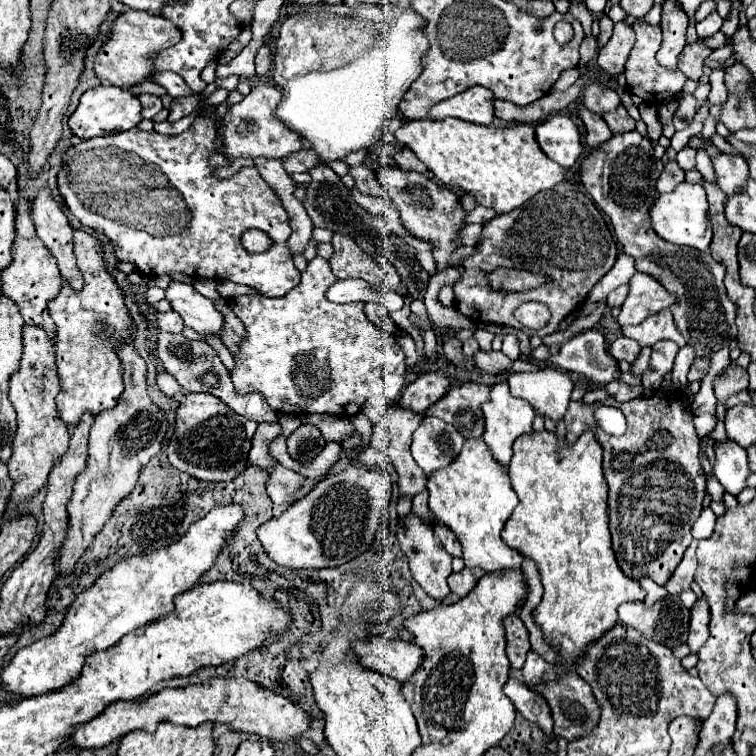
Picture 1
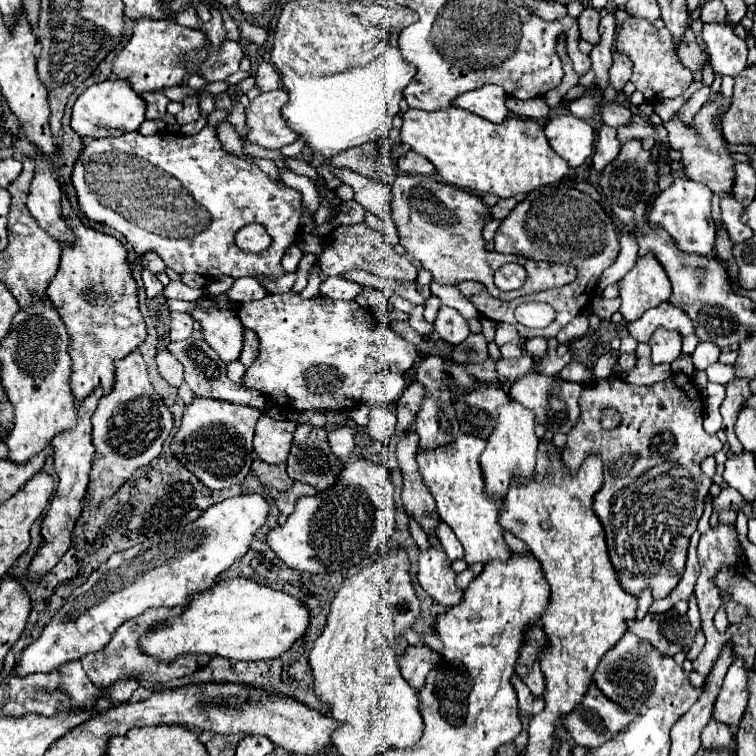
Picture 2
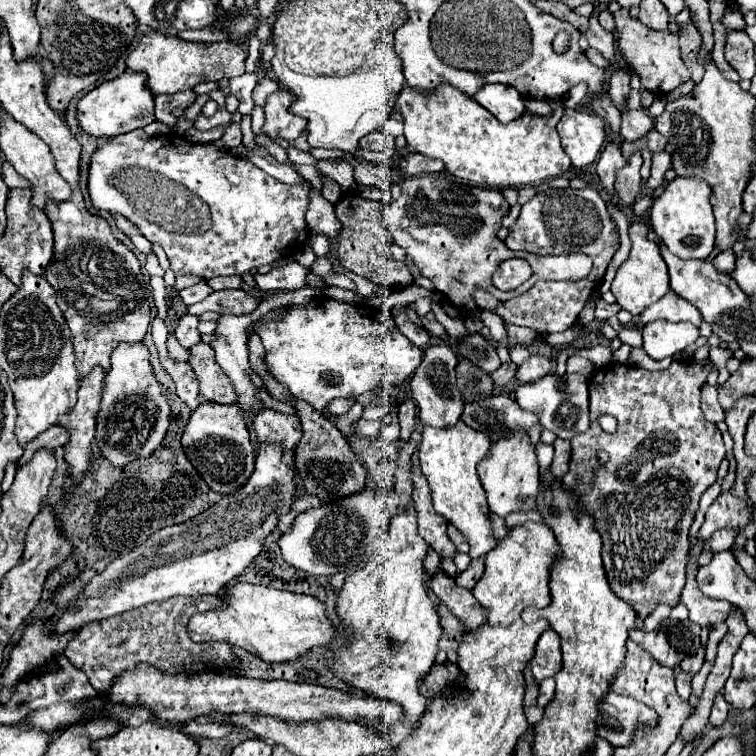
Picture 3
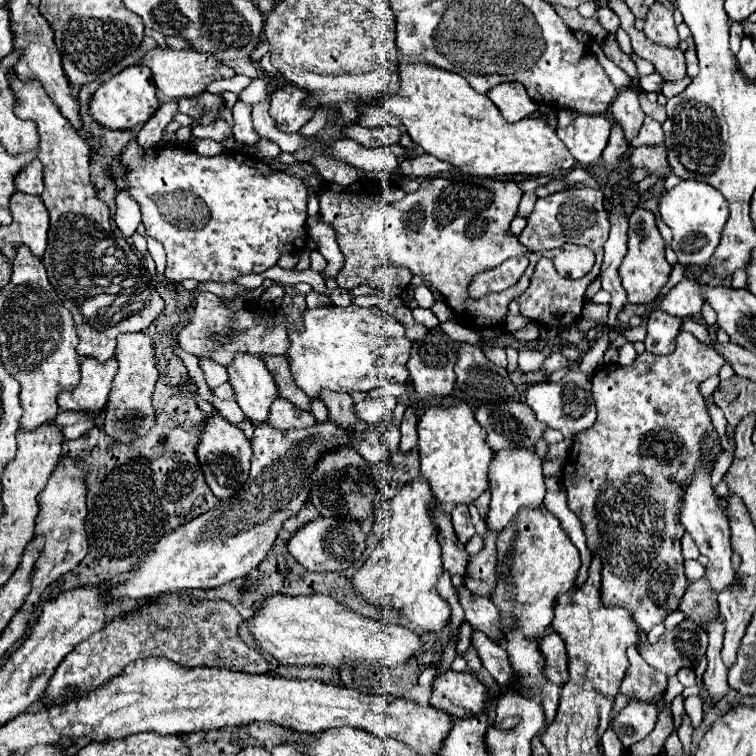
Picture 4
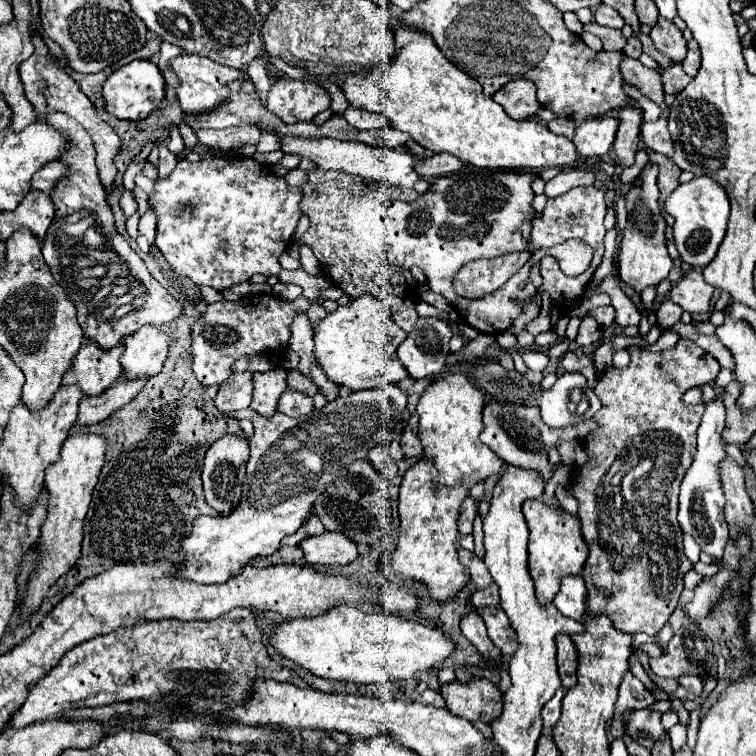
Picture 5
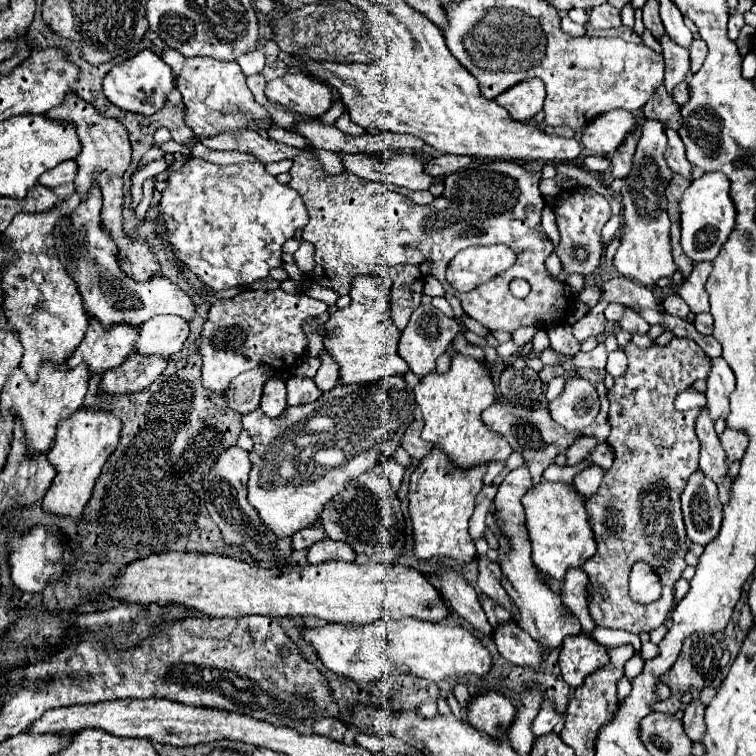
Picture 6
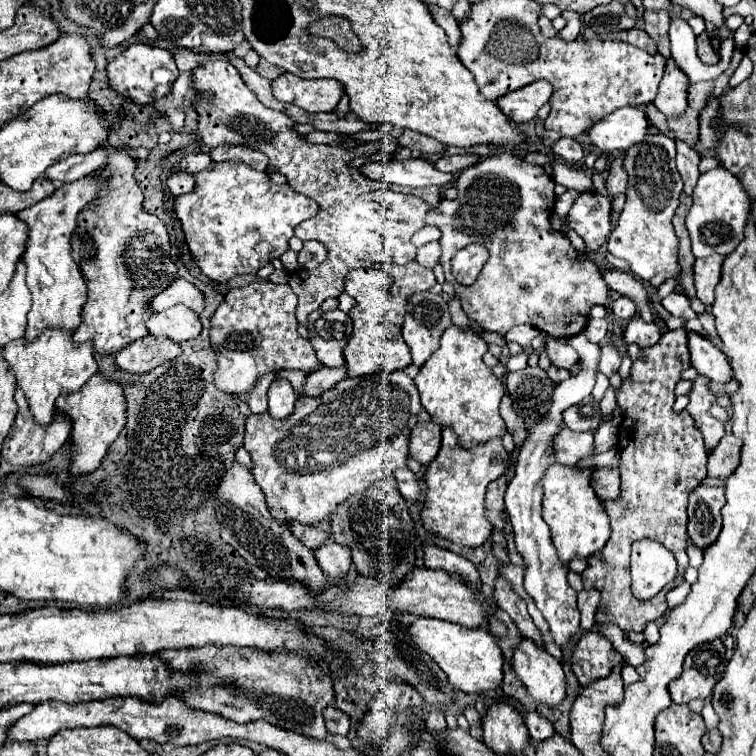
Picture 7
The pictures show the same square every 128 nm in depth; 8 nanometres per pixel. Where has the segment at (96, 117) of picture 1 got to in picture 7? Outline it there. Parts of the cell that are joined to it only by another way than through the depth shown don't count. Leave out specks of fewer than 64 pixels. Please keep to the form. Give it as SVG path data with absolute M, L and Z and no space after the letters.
M132 44L106 66L106 76L112 92L134 104L146 106L146 104L156 104L160 98L164 98L170 92L170 85L178 76L178 70L168 50L146 44Z

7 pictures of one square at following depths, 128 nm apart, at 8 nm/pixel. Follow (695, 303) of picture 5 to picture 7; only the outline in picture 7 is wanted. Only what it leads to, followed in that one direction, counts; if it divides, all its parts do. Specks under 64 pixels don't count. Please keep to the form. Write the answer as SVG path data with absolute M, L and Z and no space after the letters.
M708 256L698 258L694 264L694 286L696 286L696 298L710 306L714 300L714 288L720 282L720 264L724 262L724 256Z

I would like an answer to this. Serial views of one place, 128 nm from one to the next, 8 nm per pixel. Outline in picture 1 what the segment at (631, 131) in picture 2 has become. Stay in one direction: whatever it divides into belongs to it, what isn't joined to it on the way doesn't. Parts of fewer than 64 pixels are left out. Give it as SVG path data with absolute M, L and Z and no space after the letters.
M622 104L614 112L604 114L602 118L606 120L606 124L608 124L608 128L612 132L630 132L634 128L634 120L632 120L632 116L626 112L626 108Z

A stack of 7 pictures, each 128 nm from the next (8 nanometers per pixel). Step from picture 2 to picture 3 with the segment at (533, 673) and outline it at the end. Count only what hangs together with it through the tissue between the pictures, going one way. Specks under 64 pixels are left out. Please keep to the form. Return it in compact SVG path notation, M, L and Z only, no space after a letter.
M544 678L544 680L540 680L538 682L538 690L540 690L540 694L538 694L538 708L542 708L544 710L544 706L552 700L552 696L554 696L554 680L552 678Z

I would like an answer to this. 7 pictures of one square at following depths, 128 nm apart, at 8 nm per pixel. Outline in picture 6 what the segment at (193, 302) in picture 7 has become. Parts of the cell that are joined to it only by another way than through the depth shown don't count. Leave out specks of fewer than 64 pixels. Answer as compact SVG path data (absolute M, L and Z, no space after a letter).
M96 176L88 190L88 198L78 204L78 210L58 218L54 226L54 246L64 270L76 280L78 292L84 300L84 310L90 318L96 318L104 330L128 324L142 326L148 318L156 314L172 314L184 320L194 318L194 304L176 284L168 282L164 276L152 276L150 280L136 282L120 268L120 250L112 236L102 228L102 192L96 184Z

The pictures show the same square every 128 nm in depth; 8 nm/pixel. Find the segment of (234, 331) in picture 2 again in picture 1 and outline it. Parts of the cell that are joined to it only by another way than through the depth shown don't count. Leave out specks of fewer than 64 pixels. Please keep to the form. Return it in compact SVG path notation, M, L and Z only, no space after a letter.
M172 282L166 290L166 300L182 316L184 324L194 328L200 336L206 334L220 336L220 328L222 328L220 312L214 308L212 300L196 292L192 284Z

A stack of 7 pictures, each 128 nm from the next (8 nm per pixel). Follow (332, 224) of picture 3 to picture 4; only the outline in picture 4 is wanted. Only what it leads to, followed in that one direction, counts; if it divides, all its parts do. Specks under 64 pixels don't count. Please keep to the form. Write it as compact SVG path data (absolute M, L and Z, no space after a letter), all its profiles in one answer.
M320 214L316 216L308 216L306 220L306 230L308 230L308 236L312 240L316 240L318 244L318 250L324 254L324 258L328 260L328 266L326 270L320 274L324 280L326 278L332 278L336 280L336 276L340 274L342 266L344 266L344 254L340 252L340 246L336 242L336 230L332 228L332 224L324 222Z

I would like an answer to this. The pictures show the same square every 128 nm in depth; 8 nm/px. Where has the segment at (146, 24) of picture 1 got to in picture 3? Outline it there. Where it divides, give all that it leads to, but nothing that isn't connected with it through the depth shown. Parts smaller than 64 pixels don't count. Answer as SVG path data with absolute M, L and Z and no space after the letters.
M148 32L140 38L138 46L126 58L126 68L130 68L132 72L146 72L148 74L146 84L152 94L174 94L180 90L190 90L200 82L240 76L244 74L244 60L246 52L242 50L242 46L230 40L218 44L204 44L204 42L186 42L172 34Z

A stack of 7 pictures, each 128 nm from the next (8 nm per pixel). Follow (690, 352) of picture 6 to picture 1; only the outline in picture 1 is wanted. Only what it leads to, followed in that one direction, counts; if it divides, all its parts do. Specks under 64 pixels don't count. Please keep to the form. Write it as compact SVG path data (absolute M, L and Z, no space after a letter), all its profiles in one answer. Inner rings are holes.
M656 390L648 398L630 402L608 398L590 406L578 400L572 402L564 414L568 444L574 444L584 430L594 430L604 448L604 476L610 486L608 510L612 544L622 572L630 578L650 576L662 586L692 542L690 528L700 516L706 496L704 470L698 460L700 442L692 420L694 416L682 406L678 390ZM602 404L616 406L624 412L628 422L626 434L610 436L596 426L594 412Z

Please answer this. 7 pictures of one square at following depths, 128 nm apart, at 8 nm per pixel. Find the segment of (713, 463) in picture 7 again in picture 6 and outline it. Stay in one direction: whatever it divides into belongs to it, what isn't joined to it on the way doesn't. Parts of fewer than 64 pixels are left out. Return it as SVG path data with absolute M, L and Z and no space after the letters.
M724 428L722 436L720 436L722 448L728 452L728 464L734 460L740 460L746 452L748 446L748 436L740 430L732 430L732 428Z

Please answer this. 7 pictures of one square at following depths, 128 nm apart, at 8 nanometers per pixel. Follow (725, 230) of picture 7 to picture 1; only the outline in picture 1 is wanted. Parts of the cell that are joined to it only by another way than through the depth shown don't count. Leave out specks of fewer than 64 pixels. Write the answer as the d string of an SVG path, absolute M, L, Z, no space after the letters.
M682 182L674 188L674 192L660 194L654 206L650 208L650 224L652 224L652 230L658 236L662 236L662 240L666 242L690 246L702 252L708 250L712 232L706 232L708 230L708 200L706 200L704 188L700 184Z

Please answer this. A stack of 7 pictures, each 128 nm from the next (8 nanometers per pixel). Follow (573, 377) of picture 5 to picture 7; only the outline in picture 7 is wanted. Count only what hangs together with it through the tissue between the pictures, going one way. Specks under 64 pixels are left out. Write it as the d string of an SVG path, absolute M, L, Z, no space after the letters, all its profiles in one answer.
M588 398L582 404L574 404L572 408L564 410L562 420L574 432L594 432L598 428L598 424L600 424L598 402Z

